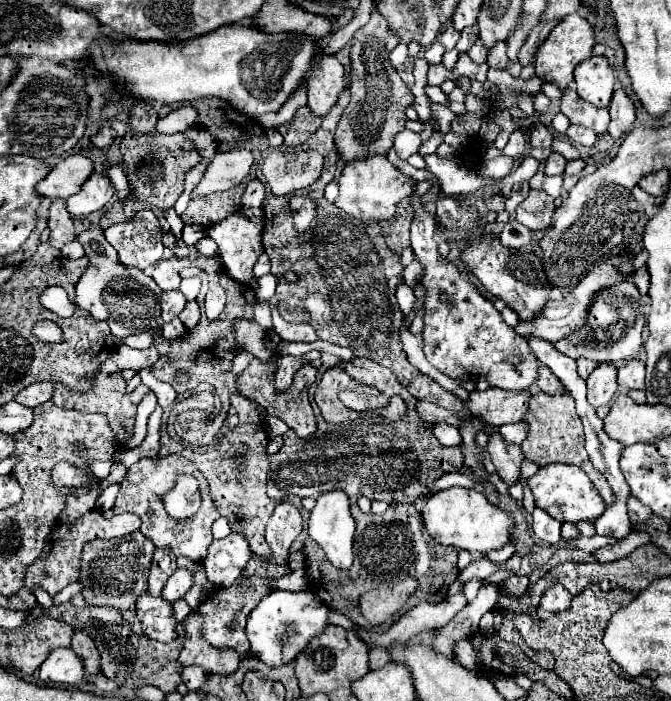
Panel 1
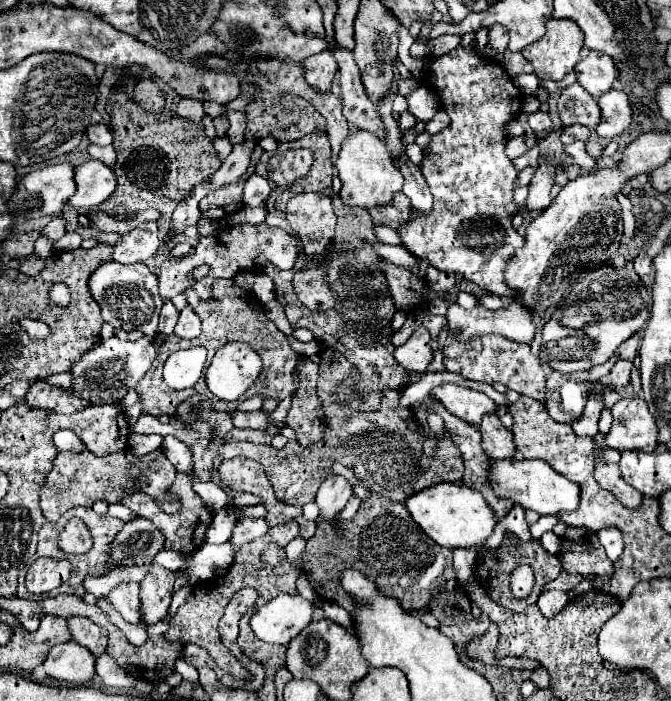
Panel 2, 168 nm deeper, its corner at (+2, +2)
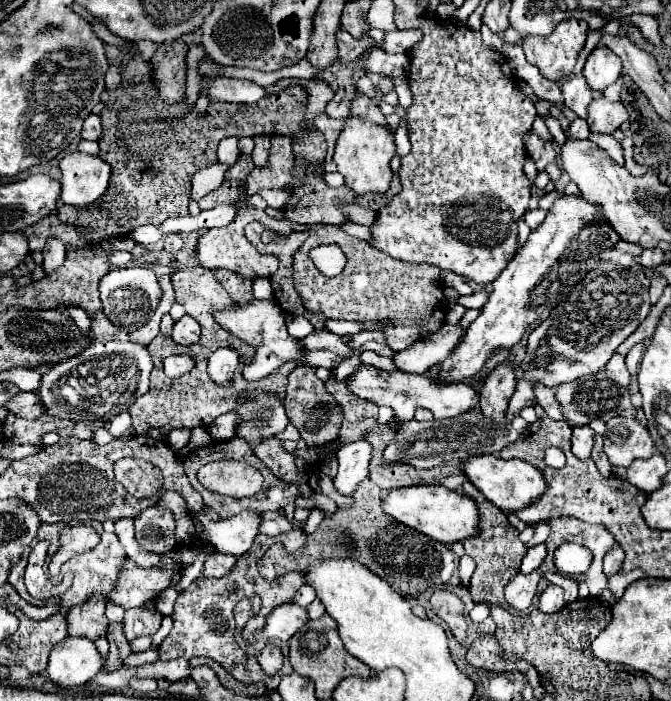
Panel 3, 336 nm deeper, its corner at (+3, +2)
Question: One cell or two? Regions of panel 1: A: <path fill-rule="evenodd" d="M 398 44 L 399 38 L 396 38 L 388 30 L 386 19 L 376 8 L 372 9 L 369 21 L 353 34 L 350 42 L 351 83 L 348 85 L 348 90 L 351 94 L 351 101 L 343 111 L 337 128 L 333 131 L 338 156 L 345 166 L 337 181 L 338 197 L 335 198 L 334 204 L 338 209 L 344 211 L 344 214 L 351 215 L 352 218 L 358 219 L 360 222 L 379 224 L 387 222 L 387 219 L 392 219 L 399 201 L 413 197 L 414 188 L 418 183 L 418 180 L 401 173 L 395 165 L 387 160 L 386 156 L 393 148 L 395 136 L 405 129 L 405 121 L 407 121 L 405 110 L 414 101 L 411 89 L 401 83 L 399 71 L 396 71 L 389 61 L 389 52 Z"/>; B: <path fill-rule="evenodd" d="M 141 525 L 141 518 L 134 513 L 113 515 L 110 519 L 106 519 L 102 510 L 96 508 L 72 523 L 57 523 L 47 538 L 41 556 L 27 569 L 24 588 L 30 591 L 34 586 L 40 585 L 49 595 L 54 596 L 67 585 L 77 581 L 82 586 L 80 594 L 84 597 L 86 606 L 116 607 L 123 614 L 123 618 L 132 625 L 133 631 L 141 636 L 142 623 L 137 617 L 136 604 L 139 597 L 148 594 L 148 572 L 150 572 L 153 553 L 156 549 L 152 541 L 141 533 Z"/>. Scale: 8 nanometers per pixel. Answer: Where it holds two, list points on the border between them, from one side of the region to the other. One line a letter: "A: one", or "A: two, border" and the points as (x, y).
A: two, border (385, 156), (377, 154), (344, 164)
B: two, border (139, 531), (134, 530), (107, 539), (89, 540), (82, 547), (79, 556), (77, 580)

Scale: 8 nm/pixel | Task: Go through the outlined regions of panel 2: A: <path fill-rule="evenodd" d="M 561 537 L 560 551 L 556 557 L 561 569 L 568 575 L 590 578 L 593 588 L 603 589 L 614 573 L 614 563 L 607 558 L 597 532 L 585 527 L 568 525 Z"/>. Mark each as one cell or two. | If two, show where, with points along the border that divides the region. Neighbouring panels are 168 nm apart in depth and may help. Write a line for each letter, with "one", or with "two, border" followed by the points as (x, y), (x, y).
A: one

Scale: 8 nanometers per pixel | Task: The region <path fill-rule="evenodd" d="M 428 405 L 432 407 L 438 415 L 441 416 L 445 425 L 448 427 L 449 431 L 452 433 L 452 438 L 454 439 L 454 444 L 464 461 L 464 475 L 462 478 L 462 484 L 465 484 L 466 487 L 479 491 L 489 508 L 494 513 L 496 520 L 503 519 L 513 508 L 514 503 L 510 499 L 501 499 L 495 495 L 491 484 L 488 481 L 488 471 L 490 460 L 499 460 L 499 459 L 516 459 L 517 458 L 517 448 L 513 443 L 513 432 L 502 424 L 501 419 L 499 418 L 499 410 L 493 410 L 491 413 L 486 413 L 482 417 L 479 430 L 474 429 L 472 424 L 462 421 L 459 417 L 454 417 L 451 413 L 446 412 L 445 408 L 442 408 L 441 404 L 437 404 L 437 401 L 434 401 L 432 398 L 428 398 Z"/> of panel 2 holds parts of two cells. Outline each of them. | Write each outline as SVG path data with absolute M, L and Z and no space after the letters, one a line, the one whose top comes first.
M429 397L427 402L441 416L452 433L455 447L461 452L464 461L462 484L465 484L470 489L479 491L487 504L489 504L489 508L493 511L496 520L503 519L511 511L511 508L514 507L514 503L510 499L497 497L495 492L493 492L493 488L491 488L491 484L489 484L490 459L481 446L481 432L474 429L472 424L446 412L446 409L442 408L441 404L437 404L437 401L434 401L434 399Z
M499 410L482 417L478 430L482 435L481 446L490 460L516 459L518 451L513 443L513 432L506 429L499 417Z

